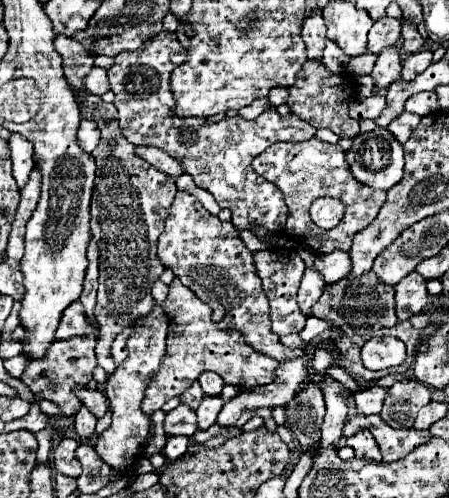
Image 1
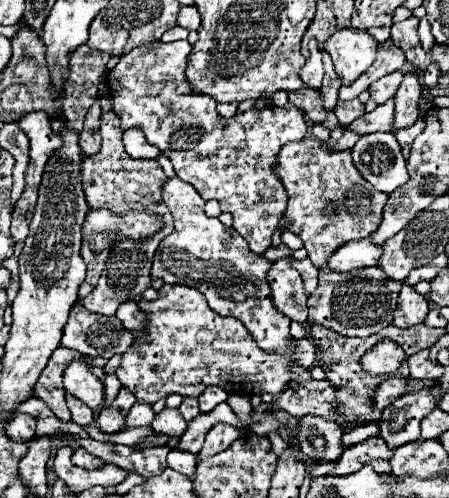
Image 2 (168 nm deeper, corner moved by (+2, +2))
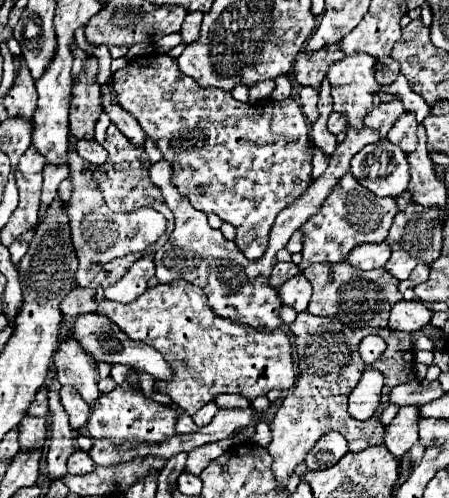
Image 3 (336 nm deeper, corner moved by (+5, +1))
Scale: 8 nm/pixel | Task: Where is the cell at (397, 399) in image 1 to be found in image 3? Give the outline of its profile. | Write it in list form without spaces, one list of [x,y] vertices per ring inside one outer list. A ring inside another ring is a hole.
[[[405,405],[399,409],[397,417],[387,425],[385,447],[397,459],[401,459],[403,453],[407,453],[419,441],[417,423],[419,423],[419,407]]]

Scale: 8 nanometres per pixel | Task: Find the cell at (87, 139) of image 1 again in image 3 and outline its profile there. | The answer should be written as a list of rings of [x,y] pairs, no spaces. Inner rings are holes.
[[[79,141],[77,153],[87,159],[91,165],[103,165],[107,161],[107,151],[97,141]]]

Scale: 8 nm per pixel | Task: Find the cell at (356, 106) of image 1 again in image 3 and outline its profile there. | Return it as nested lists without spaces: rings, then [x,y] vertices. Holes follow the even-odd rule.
[[[331,113],[331,115],[329,115],[329,121],[327,121],[327,129],[329,129],[329,133],[333,133],[333,135],[345,131],[345,129],[347,129],[345,117],[341,117],[341,113]]]

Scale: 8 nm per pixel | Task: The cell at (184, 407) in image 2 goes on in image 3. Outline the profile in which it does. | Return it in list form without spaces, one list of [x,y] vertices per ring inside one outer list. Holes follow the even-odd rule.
[[[187,413],[181,415],[179,421],[177,421],[177,433],[183,435],[183,433],[193,433],[193,431],[197,431],[197,425],[193,423],[191,415],[187,415]]]

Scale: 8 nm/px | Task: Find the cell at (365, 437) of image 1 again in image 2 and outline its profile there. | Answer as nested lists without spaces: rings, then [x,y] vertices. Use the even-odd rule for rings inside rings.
[[[374,436],[346,448],[338,460],[338,466],[330,474],[352,474],[360,470],[362,464],[372,464],[376,472],[390,474],[390,464],[388,464],[390,456],[392,456],[392,450],[384,444],[380,436]]]

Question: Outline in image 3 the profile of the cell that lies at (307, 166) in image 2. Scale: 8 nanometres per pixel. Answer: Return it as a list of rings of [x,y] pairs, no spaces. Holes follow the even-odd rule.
[[[347,173],[337,187],[331,191],[331,195],[325,199],[321,211],[313,215],[301,231],[305,233],[303,239],[303,261],[299,263],[299,269],[303,271],[315,261],[325,263],[337,263],[345,261],[351,249],[363,243],[383,243],[387,239],[391,221],[397,213],[397,203],[391,197],[373,197],[363,185],[359,185],[351,173]]]

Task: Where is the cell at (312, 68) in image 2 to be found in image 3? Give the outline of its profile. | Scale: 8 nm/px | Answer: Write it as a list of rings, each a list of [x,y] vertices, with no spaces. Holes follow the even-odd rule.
[[[303,87],[299,97],[301,97],[299,101],[301,101],[301,109],[303,109],[303,115],[305,115],[307,123],[317,121],[317,117],[319,117],[319,111],[317,111],[317,89]]]

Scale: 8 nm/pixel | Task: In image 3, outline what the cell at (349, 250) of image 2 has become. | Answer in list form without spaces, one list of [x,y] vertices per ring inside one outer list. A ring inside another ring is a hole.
[[[365,243],[349,253],[349,263],[359,269],[379,269],[391,257],[391,249],[387,243]]]

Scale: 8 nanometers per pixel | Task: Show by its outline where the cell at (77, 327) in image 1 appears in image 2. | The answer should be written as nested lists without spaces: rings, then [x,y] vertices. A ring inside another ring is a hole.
[[[82,304],[72,306],[68,324],[62,332],[62,346],[78,350],[90,358],[112,358],[114,354],[124,354],[130,344],[132,336],[116,316],[88,312]]]

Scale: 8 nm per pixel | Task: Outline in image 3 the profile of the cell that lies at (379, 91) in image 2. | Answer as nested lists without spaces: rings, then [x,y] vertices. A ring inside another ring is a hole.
[[[399,99],[391,101],[391,103],[381,103],[365,117],[365,127],[377,131],[381,139],[387,139],[389,129],[395,125],[395,121],[397,121],[397,117],[401,117],[401,113],[403,113],[403,105]]]

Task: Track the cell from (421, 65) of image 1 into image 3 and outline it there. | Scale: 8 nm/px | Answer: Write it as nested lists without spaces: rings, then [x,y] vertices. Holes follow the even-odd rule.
[[[403,113],[403,117],[393,125],[387,137],[393,145],[401,147],[401,151],[411,153],[417,147],[417,121],[413,113]]]

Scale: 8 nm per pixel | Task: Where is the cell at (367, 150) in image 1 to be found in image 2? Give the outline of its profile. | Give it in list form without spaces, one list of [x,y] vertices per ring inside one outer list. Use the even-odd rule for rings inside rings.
[[[372,132],[368,136],[360,136],[352,148],[352,160],[362,178],[380,192],[392,194],[408,182],[406,160],[392,132]]]

